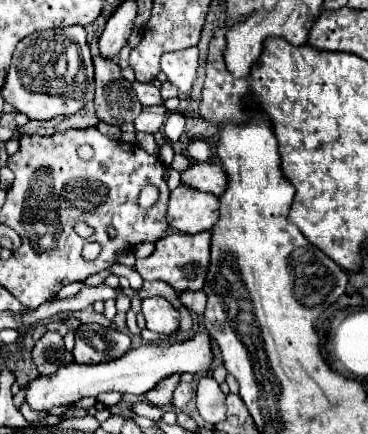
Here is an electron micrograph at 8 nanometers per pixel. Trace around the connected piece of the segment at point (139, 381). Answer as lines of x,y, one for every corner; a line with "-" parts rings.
198,332
184,342
174,344
146,344
130,350
122,360
110,360
110,364
68,364
54,376
38,376
26,386
26,402
34,410
50,410
54,406
68,406
84,396
98,396
102,392
120,392
142,396
152,390
160,380
172,374
202,374
212,366
212,338
208,332

